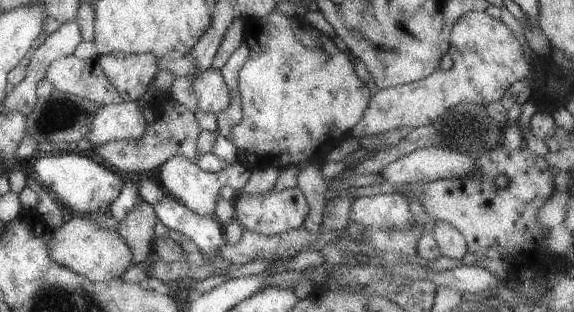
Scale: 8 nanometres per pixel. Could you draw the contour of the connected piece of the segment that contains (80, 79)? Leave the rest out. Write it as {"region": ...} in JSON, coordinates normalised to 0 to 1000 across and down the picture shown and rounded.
{"region":[[[127,170],[94,189],[75,234],[92,285],[185,333],[207,333],[213,317],[197,269],[181,247],[166,189],[136,189]]]}

